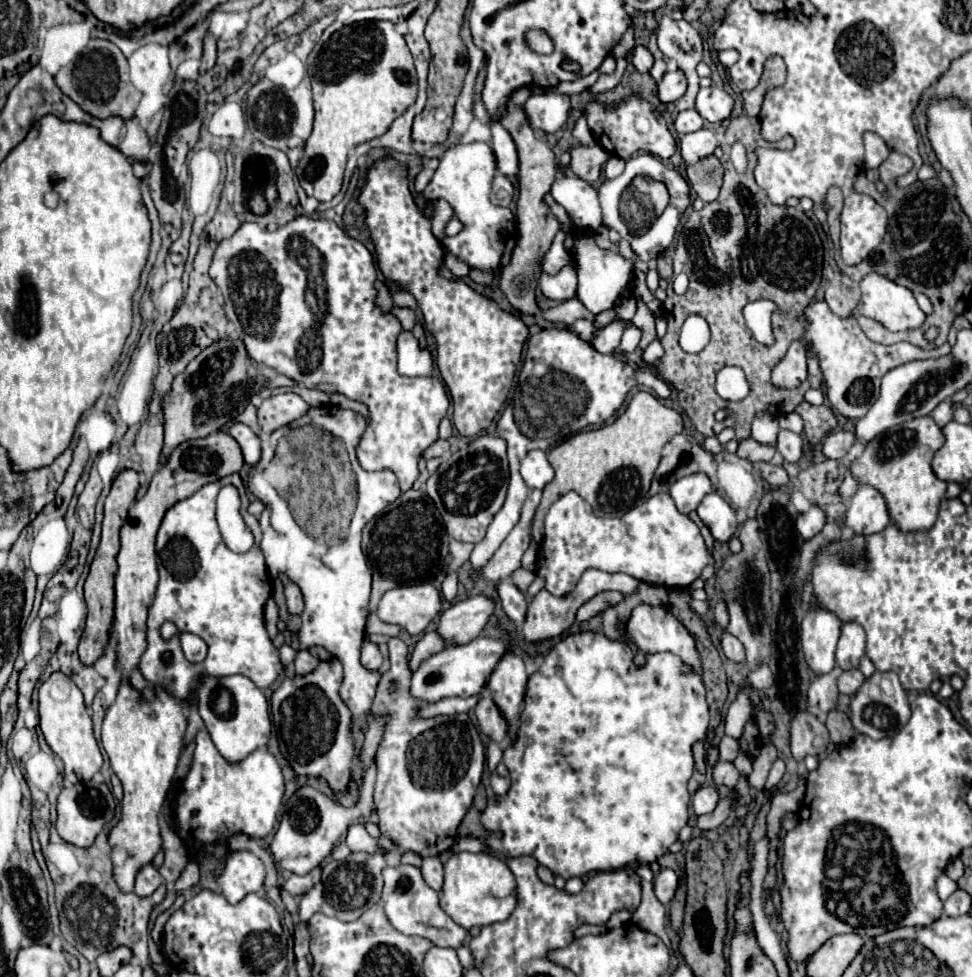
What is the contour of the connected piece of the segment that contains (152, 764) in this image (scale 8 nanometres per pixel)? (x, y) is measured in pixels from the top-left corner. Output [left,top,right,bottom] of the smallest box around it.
[103,684,185,892]

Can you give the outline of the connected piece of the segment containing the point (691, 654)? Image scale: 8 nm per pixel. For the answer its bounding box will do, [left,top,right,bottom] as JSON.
[625,604,701,674]

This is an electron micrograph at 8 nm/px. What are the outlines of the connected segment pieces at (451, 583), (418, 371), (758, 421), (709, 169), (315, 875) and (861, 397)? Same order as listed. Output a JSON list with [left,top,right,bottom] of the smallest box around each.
[[441,572,458,601],[397,332,433,376],[751,412,779,446],[687,156,723,204],[283,866,321,896],[801,300,951,420]]

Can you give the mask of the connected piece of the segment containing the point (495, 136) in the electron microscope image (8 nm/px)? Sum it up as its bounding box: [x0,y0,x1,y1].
[491,122,519,176]

